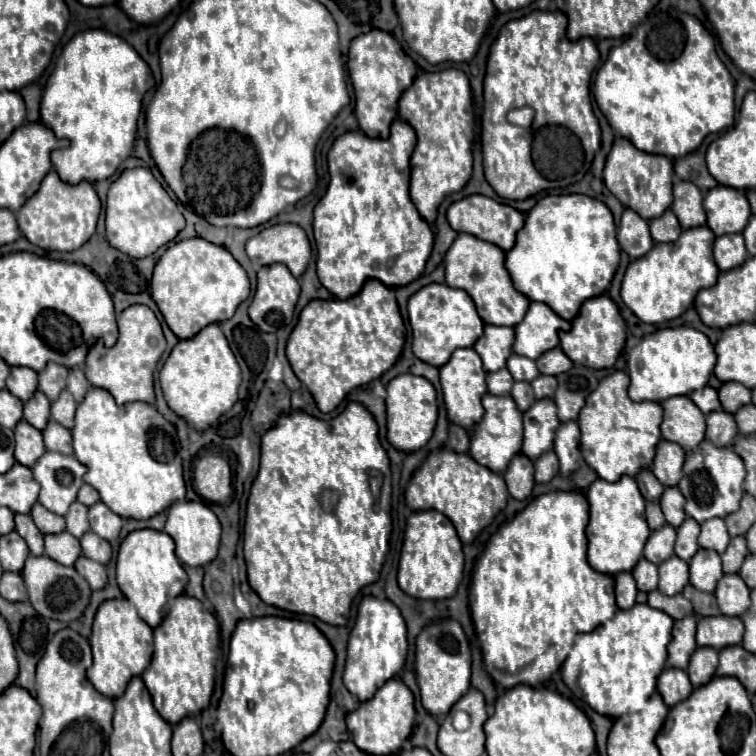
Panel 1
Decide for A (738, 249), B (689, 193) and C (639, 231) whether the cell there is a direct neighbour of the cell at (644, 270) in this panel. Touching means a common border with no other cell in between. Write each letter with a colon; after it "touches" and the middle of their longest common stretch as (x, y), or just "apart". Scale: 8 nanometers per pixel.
A: touches (713, 255)
B: touches (694, 226)
C: touches (645, 253)

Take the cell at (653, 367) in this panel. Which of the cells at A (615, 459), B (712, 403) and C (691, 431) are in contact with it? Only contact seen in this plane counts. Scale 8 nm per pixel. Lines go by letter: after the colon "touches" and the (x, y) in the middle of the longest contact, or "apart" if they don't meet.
A: touches (630, 397)
B: touches (698, 388)
C: touches (674, 395)

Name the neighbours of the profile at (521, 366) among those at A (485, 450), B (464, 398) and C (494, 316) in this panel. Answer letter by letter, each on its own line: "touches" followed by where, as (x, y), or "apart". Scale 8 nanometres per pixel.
A: apart
B: apart
C: apart

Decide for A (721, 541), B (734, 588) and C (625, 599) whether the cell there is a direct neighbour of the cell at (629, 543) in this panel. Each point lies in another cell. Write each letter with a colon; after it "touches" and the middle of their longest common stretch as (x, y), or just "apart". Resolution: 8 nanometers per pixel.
A: apart
B: apart
C: touches (622, 571)

